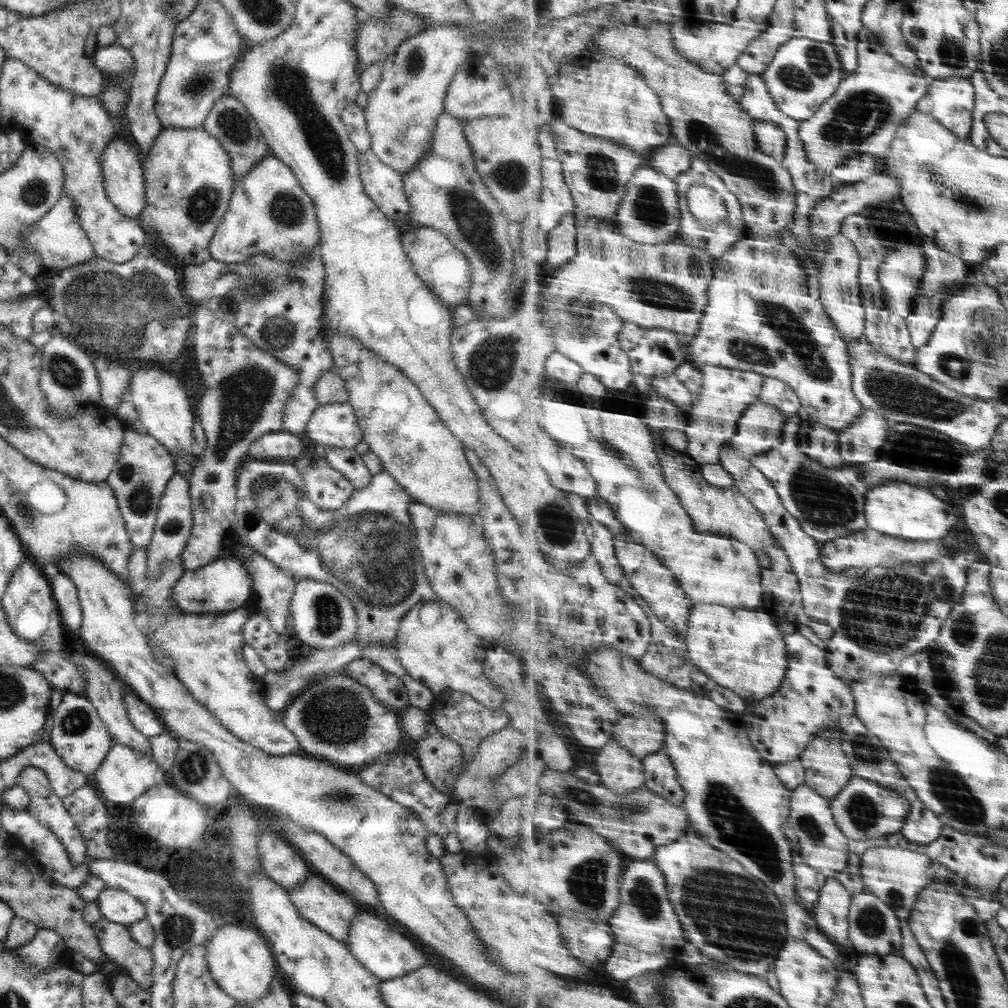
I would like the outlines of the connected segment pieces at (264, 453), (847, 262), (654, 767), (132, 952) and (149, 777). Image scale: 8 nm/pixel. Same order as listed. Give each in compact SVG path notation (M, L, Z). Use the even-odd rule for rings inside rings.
M270 432L252 442L248 457L252 459L291 458L295 460L301 456L304 449L297 434Z
M844 233L830 240L830 252L822 262L819 274L821 300L827 311L843 332L844 340L850 345L865 336L867 331L867 308L863 301L861 264L863 257L859 248Z
M662 750L648 755L643 763L647 773L645 786L660 796L666 796L674 804L683 804L688 796L687 789L679 779L678 768L675 767L670 753Z
M102 918L92 927L106 960L123 966L137 986L149 991L153 983L151 950L134 942L126 925Z
M114 744L104 757L103 763L89 777L89 782L99 790L99 794L104 800L118 802L118 804L131 804L149 788L156 786L154 780L156 770L158 770L158 763L151 754L136 752L125 744Z

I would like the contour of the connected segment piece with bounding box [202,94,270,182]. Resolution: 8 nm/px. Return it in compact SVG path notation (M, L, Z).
M229 94L222 95L215 100L214 106L208 113L206 120L204 120L202 128L206 129L216 140L219 140L220 146L229 154L230 168L235 180L239 182L261 159L270 156L266 139L257 127L254 117L239 100Z

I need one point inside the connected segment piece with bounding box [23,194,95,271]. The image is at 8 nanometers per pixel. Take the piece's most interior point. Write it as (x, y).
(58, 238)

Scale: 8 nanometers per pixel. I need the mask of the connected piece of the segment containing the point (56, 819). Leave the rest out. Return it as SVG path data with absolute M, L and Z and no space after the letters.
M32 766L26 767L18 775L16 784L24 788L24 790L26 790L30 795L30 802L27 806L27 811L35 817L36 820L39 820L40 823L46 823L52 829L52 832L56 833L56 836L60 839L60 843L62 843L66 848L66 851L68 851L72 865L83 867L88 858L87 849L84 845L84 839L82 839L81 831L76 826L72 815L66 810L57 790L51 787L51 781L48 780L47 774Z

